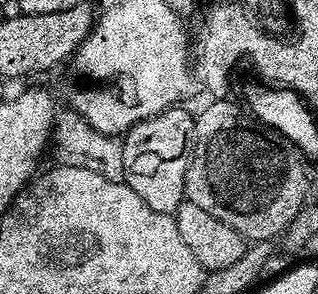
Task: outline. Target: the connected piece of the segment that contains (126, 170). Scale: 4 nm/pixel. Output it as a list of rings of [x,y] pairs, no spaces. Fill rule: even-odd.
[[[176,105],[167,111],[157,113],[148,119],[142,119],[137,125],[133,125],[122,136],[123,142],[123,175],[127,186],[149,205],[157,213],[165,213],[174,216],[175,210],[185,201],[185,175],[191,164],[191,158],[195,152],[195,120],[194,114],[186,111],[186,106]]]

